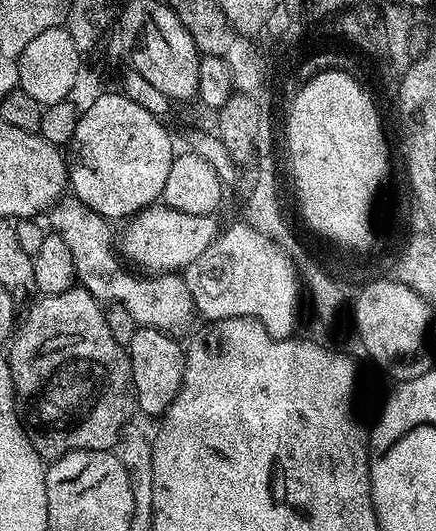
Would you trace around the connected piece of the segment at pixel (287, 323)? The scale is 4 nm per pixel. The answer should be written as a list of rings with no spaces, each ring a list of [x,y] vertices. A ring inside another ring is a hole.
[[[247,227],[233,231],[223,230],[184,268],[184,278],[188,293],[192,293],[194,310],[206,321],[215,319],[235,319],[243,315],[245,319],[255,319],[268,329],[277,339],[289,339],[295,334],[300,307],[294,301],[294,279],[290,267],[271,250],[263,238]]]

